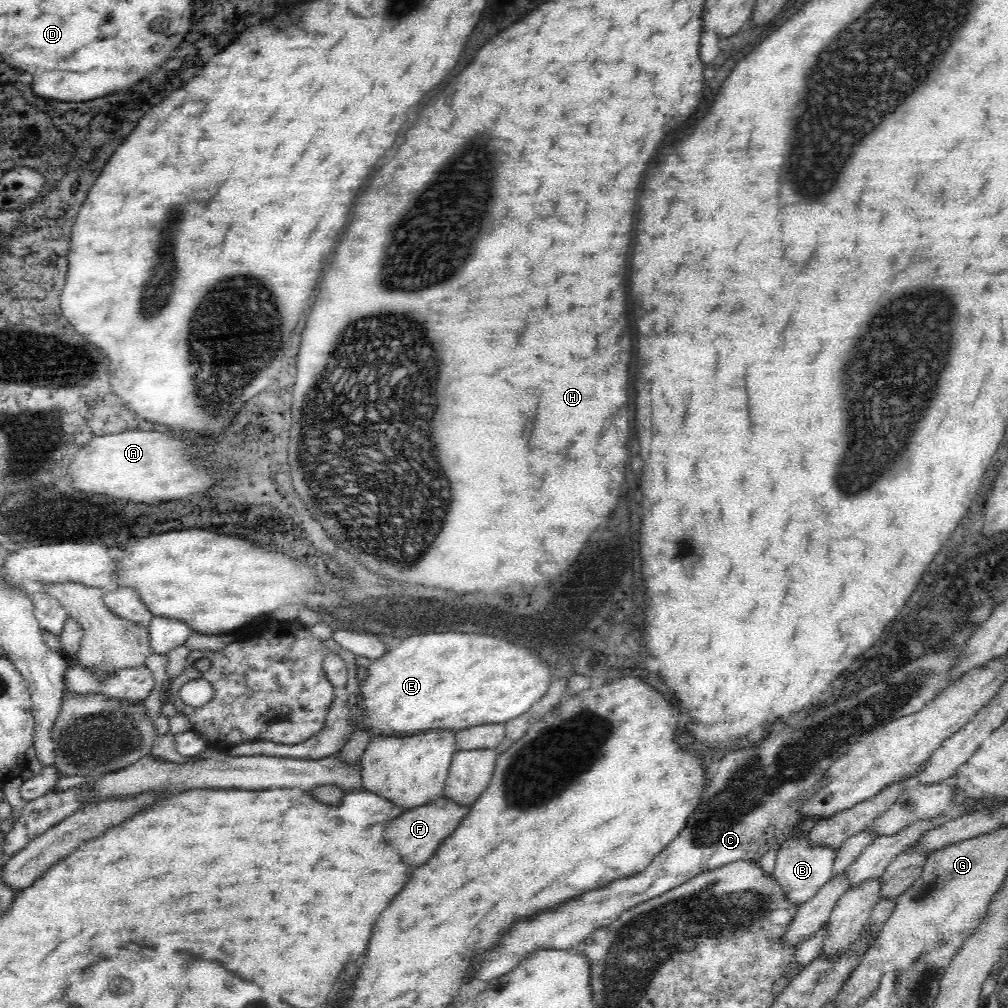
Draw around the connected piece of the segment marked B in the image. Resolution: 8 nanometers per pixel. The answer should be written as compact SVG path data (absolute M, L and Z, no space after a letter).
M803 816L792 818L788 822L788 830L794 831L794 834L776 846L773 870L773 876L781 886L783 893L786 894L785 898L800 905L812 898L832 878L833 866L838 852L838 849L834 847L819 846L815 842L809 842L805 838L808 831L801 829L802 824L806 826Z

